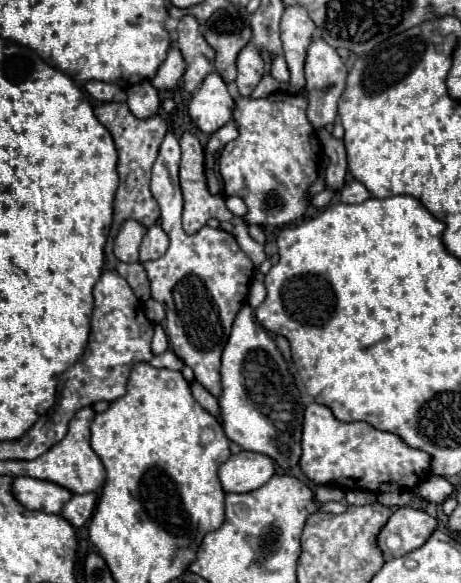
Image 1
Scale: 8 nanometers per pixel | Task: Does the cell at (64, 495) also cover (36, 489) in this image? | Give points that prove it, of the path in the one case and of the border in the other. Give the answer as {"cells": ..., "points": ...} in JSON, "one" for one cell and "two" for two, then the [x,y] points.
{"cells":"one","points":[[56,492]]}

